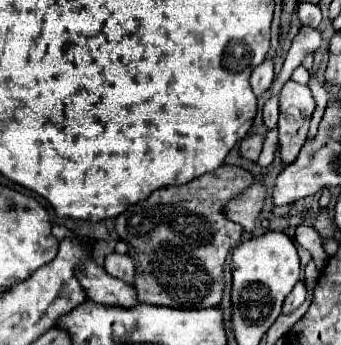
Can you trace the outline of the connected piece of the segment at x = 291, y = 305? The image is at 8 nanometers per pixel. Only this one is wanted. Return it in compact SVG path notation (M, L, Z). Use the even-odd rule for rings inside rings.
M297 282L295 288L291 290L291 294L285 298L285 304L283 304L283 314L291 314L295 312L307 298L307 290L305 290L305 284L303 282Z

